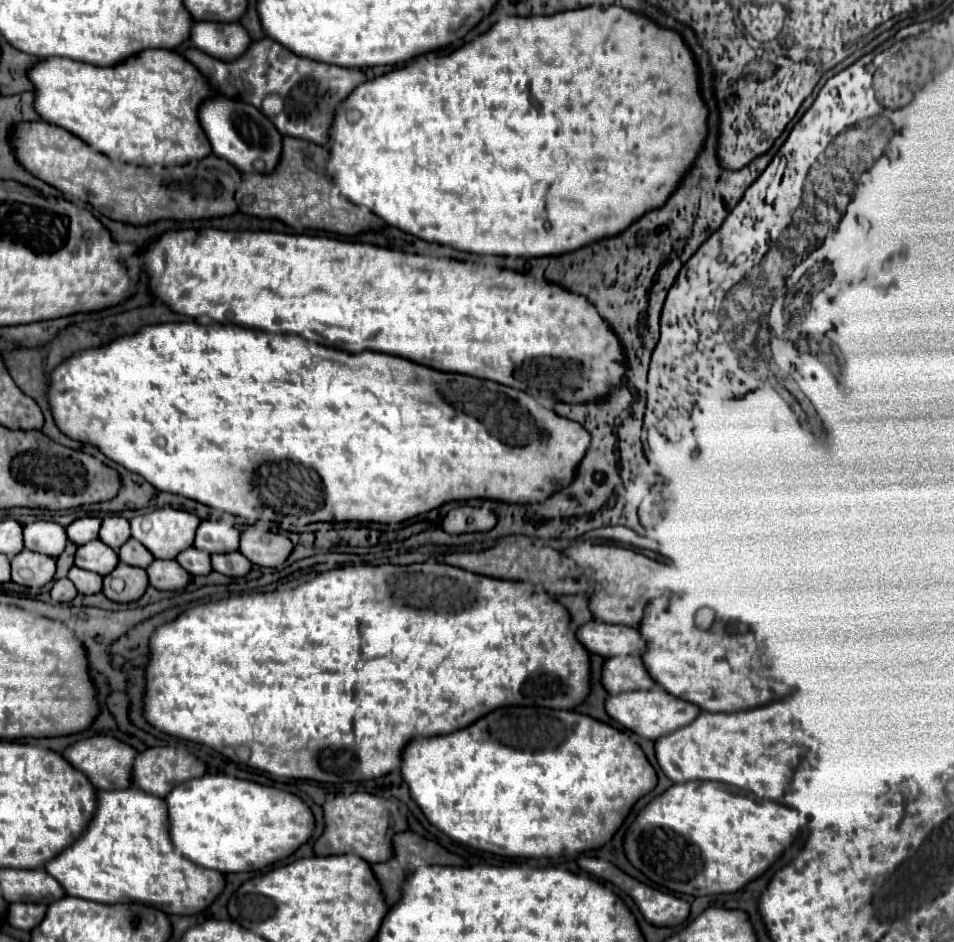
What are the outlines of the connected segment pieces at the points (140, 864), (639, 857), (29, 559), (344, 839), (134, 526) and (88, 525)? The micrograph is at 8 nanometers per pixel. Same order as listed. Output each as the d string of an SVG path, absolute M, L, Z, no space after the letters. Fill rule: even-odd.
M135 788L97 790L97 808L89 826L75 838L71 846L67 846L61 854L45 862L43 870L61 884L67 896L77 896L101 904L117 904L117 902L147 904L169 914L201 912L221 894L225 886L221 872L195 866L191 860L183 858L173 850L169 834L165 834L165 802Z
M685 782L673 784L639 810L623 836L623 852L641 874L673 892L723 894L761 876L793 842L797 830L799 814L793 808L721 782Z
M21 550L11 558L11 580L21 586L41 588L47 582L51 582L53 576L55 576L55 560L45 554Z
M355 792L349 796L329 798L323 804L323 820L325 820L325 830L313 844L315 856L353 852L369 864L387 862L393 856L391 836L407 830L407 822L401 816L397 804L385 798L371 796L367 792Z
M157 508L131 518L131 536L139 540L155 558L173 560L181 550L193 544L193 530L199 518L185 510Z
M83 516L83 518L77 518L75 522L71 522L65 530L67 530L67 538L81 546L85 542L91 542L95 538L99 538L99 526L101 526L101 520L99 518L93 518L93 516Z

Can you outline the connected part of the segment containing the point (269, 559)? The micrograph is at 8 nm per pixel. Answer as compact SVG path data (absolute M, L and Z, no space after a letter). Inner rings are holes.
M249 528L241 534L239 552L257 566L271 566L277 568L289 556L293 544L287 536L273 534L273 532L259 532Z

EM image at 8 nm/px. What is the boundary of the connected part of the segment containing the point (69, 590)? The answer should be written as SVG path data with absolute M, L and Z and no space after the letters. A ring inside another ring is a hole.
M67 578L55 580L53 588L51 588L51 600L53 602L69 602L77 596L77 590L73 586L73 582L69 582Z

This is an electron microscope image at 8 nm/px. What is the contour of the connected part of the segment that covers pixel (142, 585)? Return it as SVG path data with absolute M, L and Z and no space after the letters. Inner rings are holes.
M117 564L113 572L103 576L103 594L115 602L131 602L131 600L137 600L145 592L147 584L149 582L147 582L147 574L143 568L133 568L129 564ZM113 578L121 578L125 582L125 588L121 592L115 592L109 586Z

